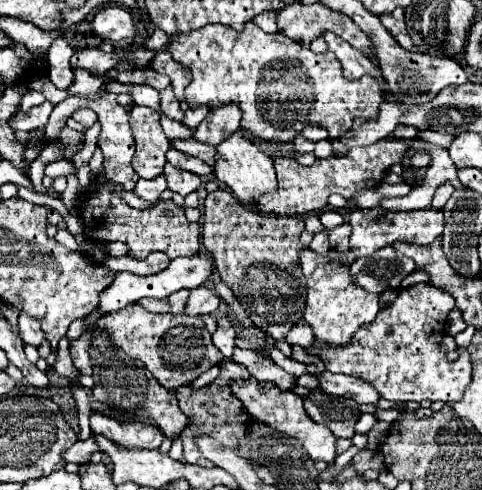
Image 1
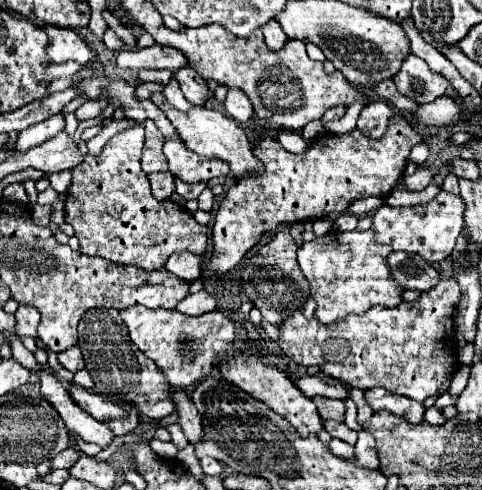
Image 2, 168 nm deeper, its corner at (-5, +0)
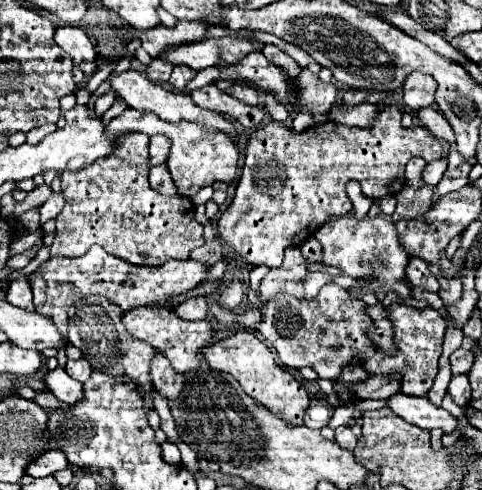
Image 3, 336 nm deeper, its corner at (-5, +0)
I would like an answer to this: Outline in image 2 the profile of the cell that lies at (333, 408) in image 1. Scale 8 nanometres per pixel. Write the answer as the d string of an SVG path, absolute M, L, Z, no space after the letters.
M325 420L325 422L323 422L323 426L325 426L325 430L327 430L333 438L339 438L339 440L343 440L343 442L351 444L351 446L357 442L357 432L355 432L355 430L351 430L351 428L347 428L347 424L345 424L345 422Z

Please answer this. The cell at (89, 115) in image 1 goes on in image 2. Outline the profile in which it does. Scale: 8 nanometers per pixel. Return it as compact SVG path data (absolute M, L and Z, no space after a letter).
M89 100L89 102L85 102L81 108L75 110L77 120L93 120L93 118L97 118L99 114L101 114L101 106L99 106L95 100Z

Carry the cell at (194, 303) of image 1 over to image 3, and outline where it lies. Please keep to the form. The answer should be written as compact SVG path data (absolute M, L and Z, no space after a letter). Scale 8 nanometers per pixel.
M193 298L187 300L185 304L175 308L175 314L181 320L205 320L207 318L207 300L205 298Z

